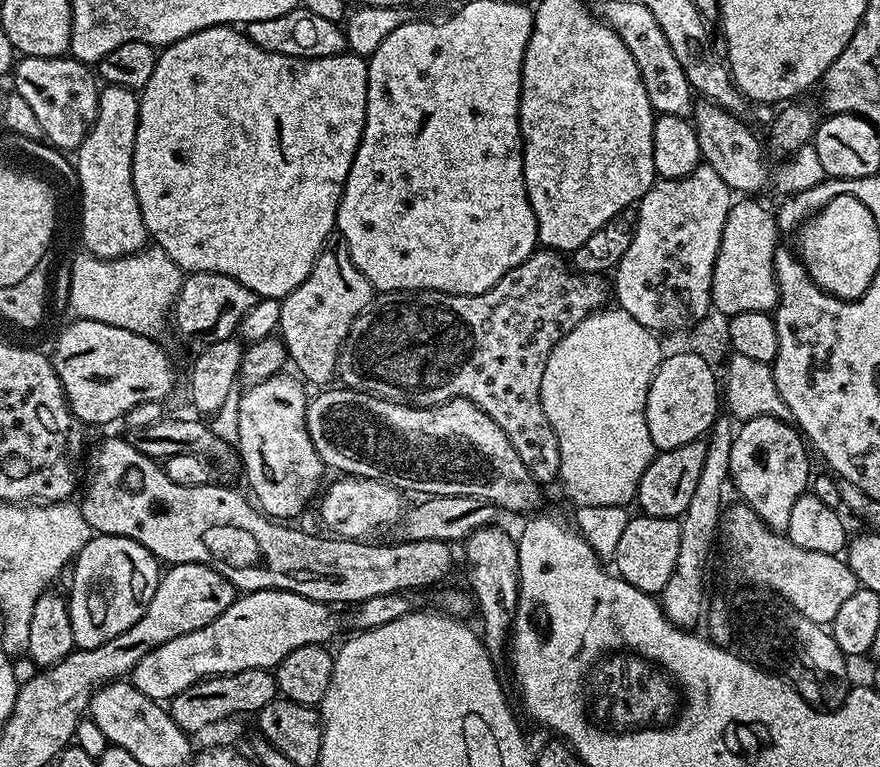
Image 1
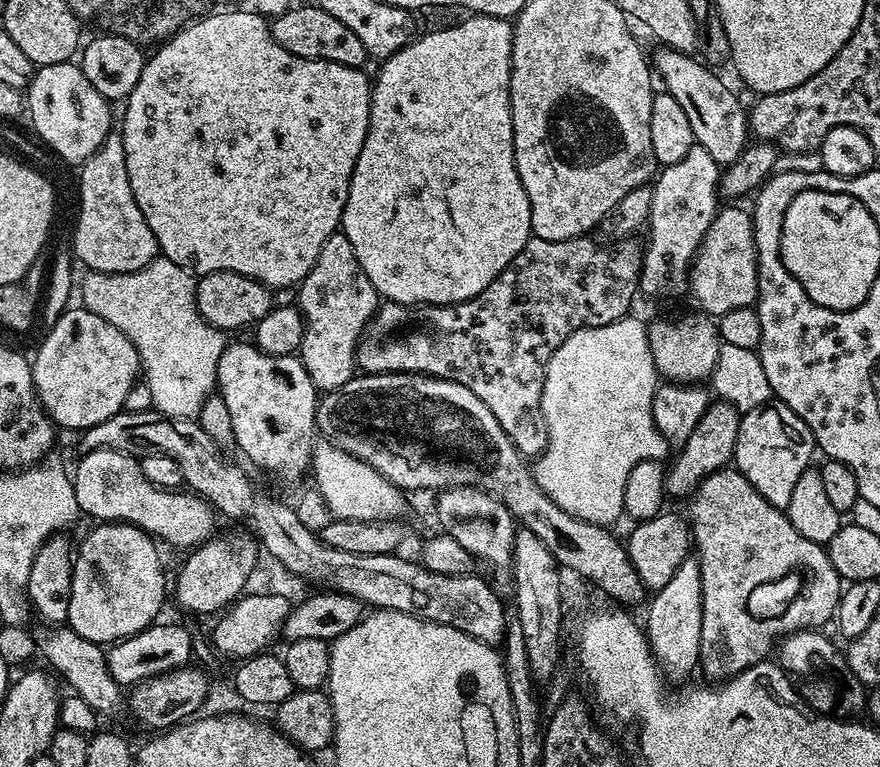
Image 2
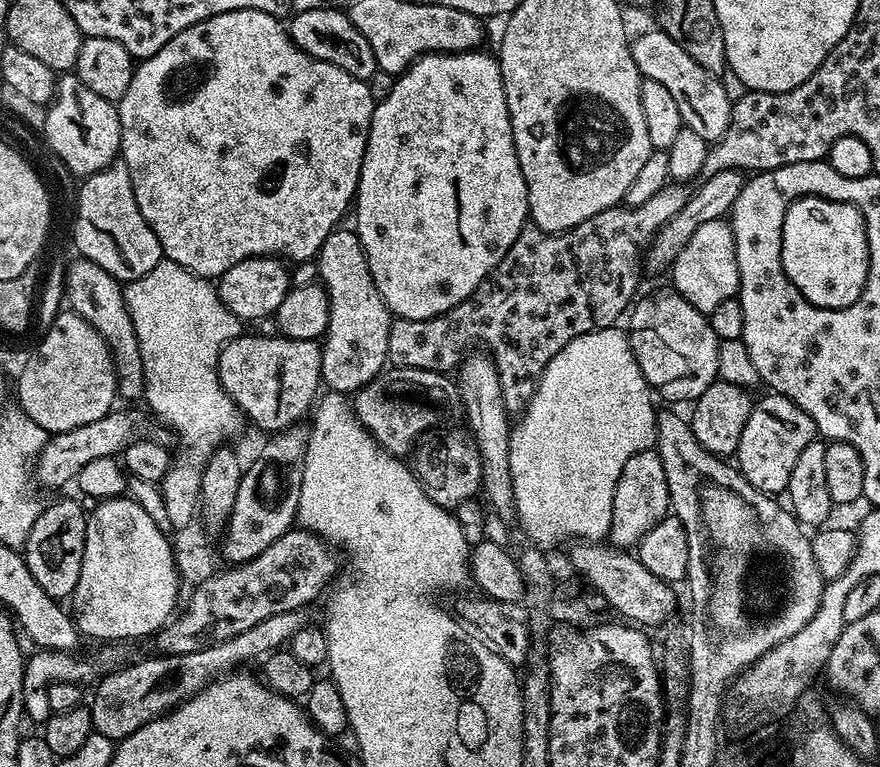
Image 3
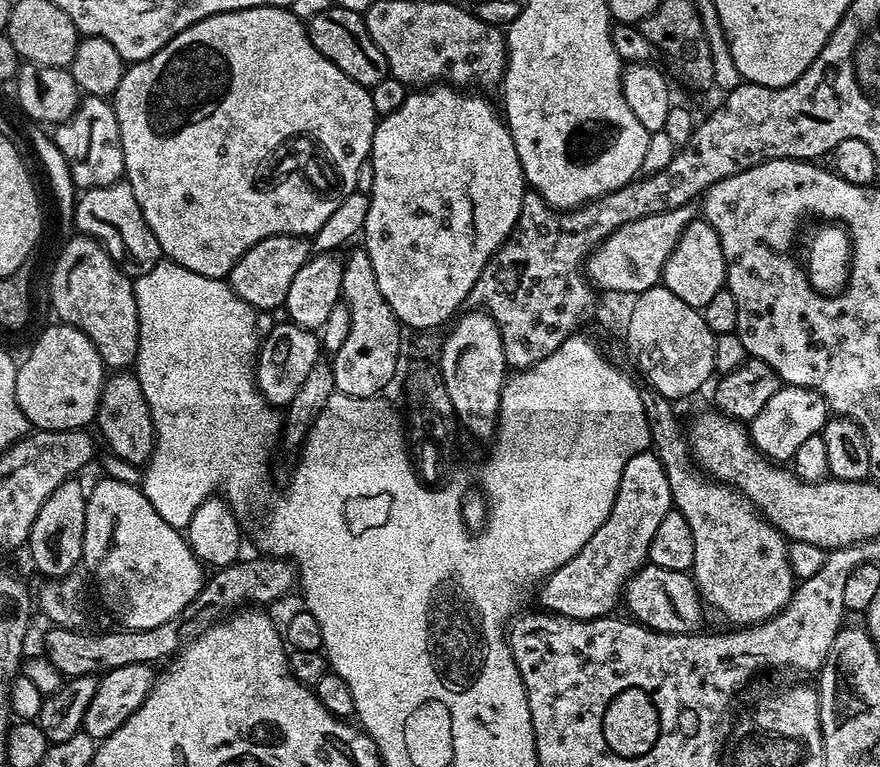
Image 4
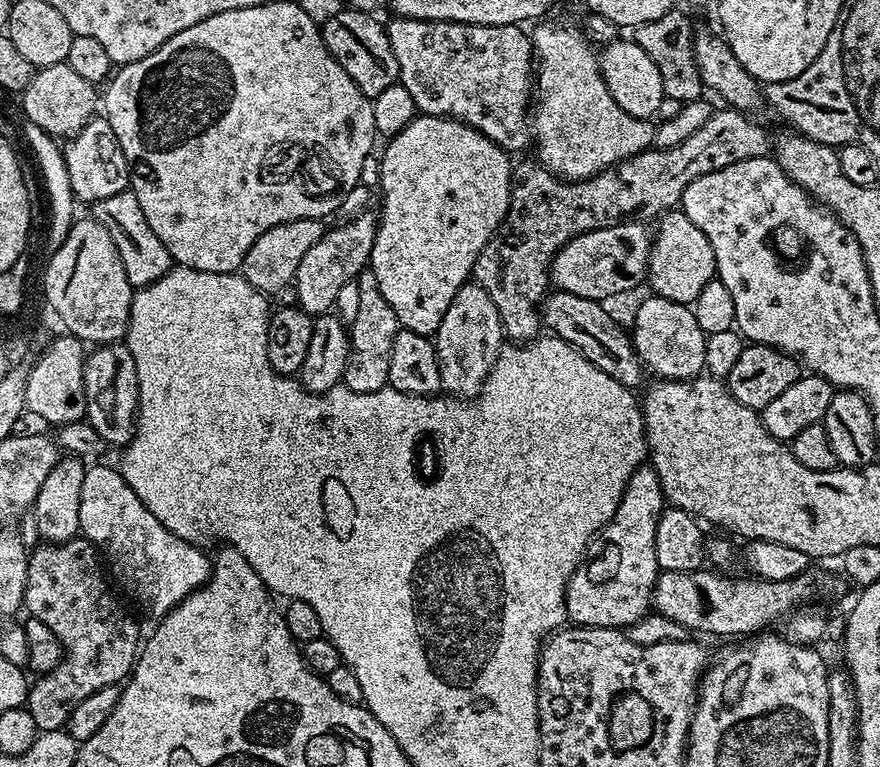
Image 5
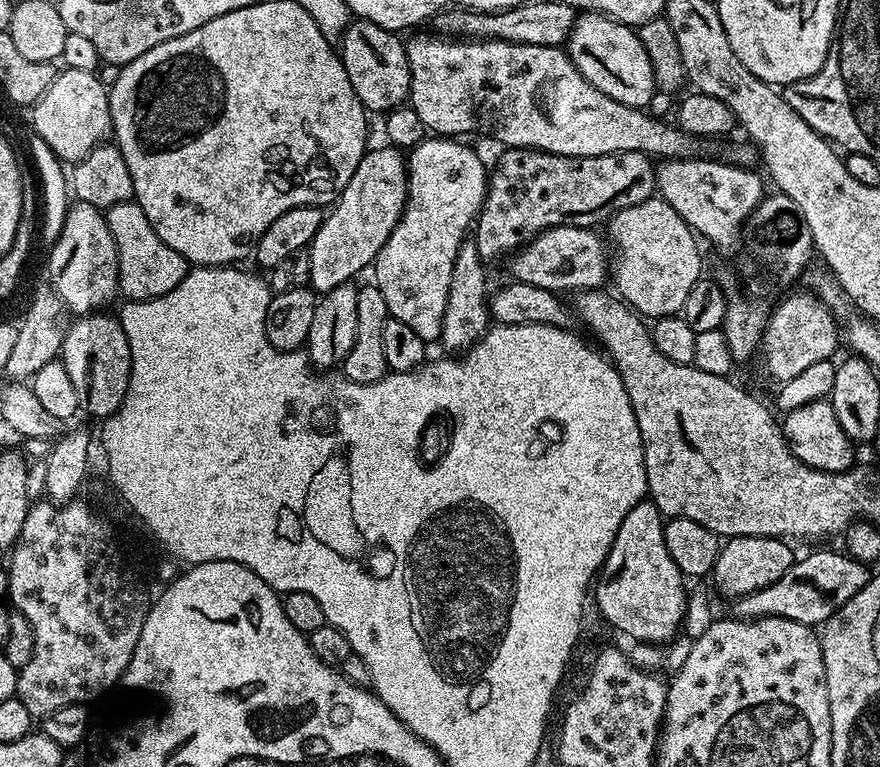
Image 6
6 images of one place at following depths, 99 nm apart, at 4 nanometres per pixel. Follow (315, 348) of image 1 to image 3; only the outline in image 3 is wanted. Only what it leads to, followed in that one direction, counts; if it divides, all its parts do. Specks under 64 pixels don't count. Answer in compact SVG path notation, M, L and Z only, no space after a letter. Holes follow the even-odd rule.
M337 227L328 235L326 242L322 242L320 253L314 258L319 272L319 283L323 285L329 298L329 324L322 337L320 349L320 379L325 389L341 394L355 394L385 371L388 364L390 326L394 317L388 311L382 294L378 294L378 286L374 286L374 278L370 274L360 237L351 227L344 227Z

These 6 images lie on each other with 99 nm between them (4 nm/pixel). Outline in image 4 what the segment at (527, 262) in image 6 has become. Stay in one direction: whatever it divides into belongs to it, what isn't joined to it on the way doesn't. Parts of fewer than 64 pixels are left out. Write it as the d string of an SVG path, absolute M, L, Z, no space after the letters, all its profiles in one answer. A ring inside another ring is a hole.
M683 204L670 210L662 210L658 214L650 214L646 218L638 218L634 222L626 222L614 230L599 244L586 261L586 275L601 293L608 291L630 291L635 293L650 290L661 283L664 267L678 246L678 238L686 230L691 220L697 219L698 212L692 204Z

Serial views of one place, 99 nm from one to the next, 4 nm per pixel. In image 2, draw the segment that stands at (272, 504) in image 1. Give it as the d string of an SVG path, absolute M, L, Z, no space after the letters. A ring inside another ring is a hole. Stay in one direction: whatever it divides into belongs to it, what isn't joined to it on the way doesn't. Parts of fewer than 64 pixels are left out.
M229 343L217 355L216 358L216 388L218 394L226 402L226 410L230 410L230 422L234 426L234 438L236 439L235 447L241 448L258 467L264 472L269 472L274 479L280 484L296 484L305 475L309 475L312 467L312 454L318 443L318 433L316 431L316 405L318 403L318 390L314 386L314 382L310 382L310 374L306 372L306 366L300 360L299 355L275 356L274 354L263 352L262 349L256 347L255 343L248 344L232 344Z

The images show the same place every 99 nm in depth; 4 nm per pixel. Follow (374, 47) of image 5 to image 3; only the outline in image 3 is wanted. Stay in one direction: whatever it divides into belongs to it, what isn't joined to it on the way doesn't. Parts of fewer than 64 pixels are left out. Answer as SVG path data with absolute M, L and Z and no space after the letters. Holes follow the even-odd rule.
M321 6L314 10L305 10L295 14L287 21L288 37L306 54L318 58L322 62L330 62L346 74L367 81L377 70L374 50L370 50L370 42L362 38L362 30L350 22L347 11Z

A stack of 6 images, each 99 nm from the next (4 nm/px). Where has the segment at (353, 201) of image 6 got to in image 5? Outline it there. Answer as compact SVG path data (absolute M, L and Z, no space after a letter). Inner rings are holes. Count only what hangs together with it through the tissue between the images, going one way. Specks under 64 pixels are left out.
M367 210L352 221L345 221L339 223L338 225L340 226L334 229L332 227L327 229L324 236L306 252L305 257L302 258L301 265L298 266L292 284L293 290L296 290L297 300L295 301L305 313L311 316L329 313L342 290L347 285L349 287L359 277L361 272L367 269L371 261L374 238L377 236L377 223L377 215L375 213L372 215L372 212Z

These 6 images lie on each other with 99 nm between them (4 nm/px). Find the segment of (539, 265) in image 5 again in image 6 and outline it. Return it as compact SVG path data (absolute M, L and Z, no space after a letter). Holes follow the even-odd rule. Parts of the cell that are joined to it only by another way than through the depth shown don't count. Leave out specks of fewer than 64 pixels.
M504 148L501 153L500 161L494 166L491 165L488 189L484 195L484 205L480 207L480 214L477 216L474 225L474 239L477 244L478 254L484 262L500 260L507 252L509 254L515 253L547 228L558 227L560 225L576 225L579 228L592 228L600 220L600 216L596 212L608 212L607 214L621 212L630 206L638 206L642 202L653 199L654 193L657 191L657 165L654 163L653 157L647 156L645 152L611 152L601 156L559 156L553 152L539 152L537 148Z

